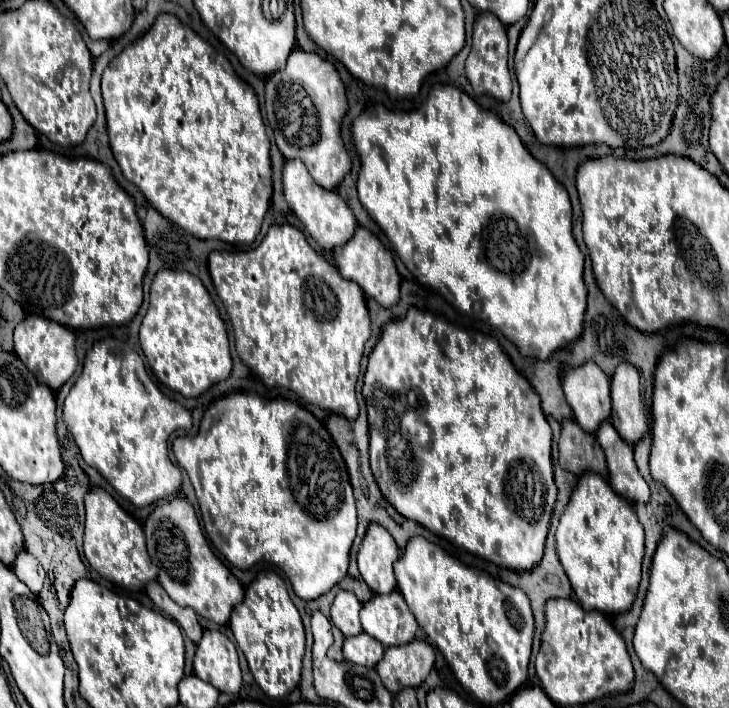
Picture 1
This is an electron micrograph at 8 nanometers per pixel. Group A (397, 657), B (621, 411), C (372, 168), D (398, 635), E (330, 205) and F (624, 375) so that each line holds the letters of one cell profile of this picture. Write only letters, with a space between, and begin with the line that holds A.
A
B F
C
D
E

